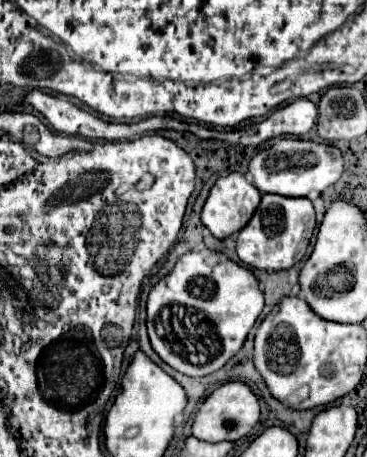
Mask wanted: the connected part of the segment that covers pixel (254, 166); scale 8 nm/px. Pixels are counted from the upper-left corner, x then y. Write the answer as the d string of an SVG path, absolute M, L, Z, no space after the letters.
M281 138L271 148L259 150L249 162L249 176L261 194L279 194L291 198L303 198L311 190L323 192L333 186L343 174L343 156L335 146L317 144L309 140Z

